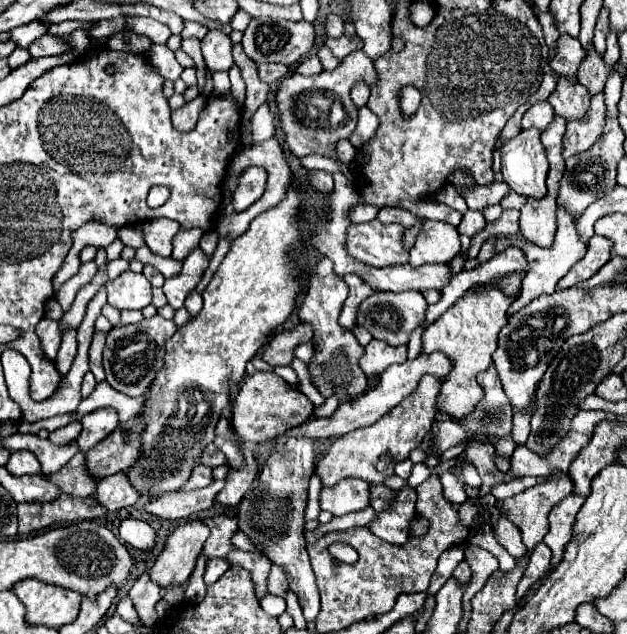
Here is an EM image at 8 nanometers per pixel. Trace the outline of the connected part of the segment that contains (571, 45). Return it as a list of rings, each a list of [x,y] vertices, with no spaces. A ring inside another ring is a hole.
[[[561,35],[557,41],[557,55],[551,59],[551,69],[557,75],[567,77],[571,83],[577,83],[579,61],[583,61],[583,47],[579,39]]]

